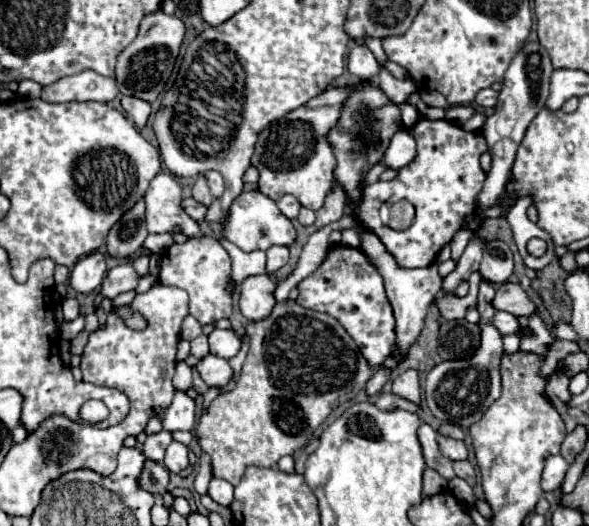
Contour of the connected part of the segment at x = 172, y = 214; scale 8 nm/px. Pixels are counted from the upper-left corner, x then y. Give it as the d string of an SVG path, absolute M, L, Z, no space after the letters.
M159 173L145 193L145 223L149 233L169 233L175 227L185 229L187 237L201 239L199 223L181 209L181 185L171 173Z

